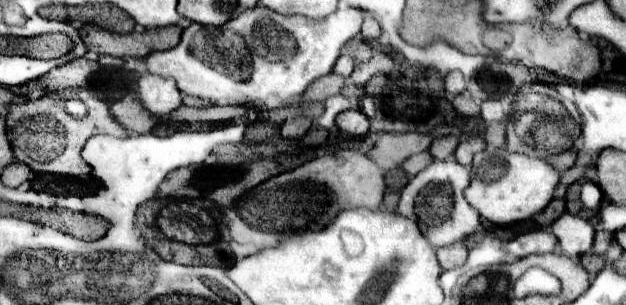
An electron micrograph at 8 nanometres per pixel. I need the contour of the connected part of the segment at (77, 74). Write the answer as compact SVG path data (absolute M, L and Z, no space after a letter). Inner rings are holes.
M74 59L68 61L68 65L60 65L52 69L52 73L46 73L46 77L40 77L40 81L28 83L28 87L40 87L46 91L58 91L58 89L68 89L68 87L86 87L88 77L96 73L100 65L96 61L88 59Z

